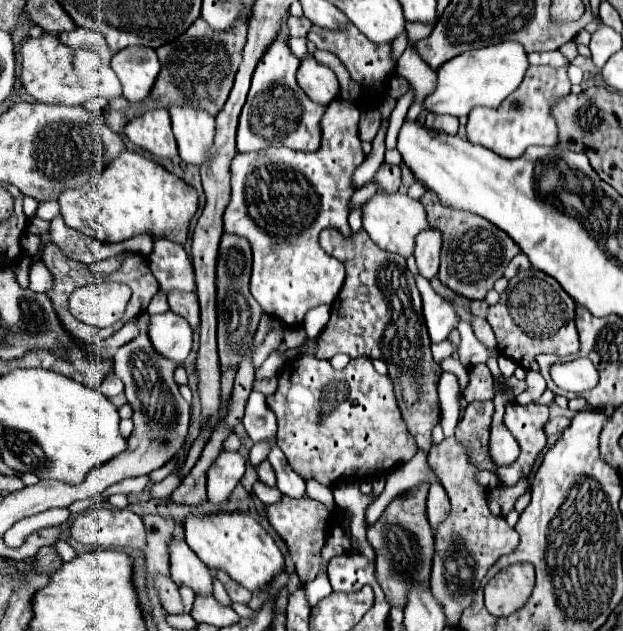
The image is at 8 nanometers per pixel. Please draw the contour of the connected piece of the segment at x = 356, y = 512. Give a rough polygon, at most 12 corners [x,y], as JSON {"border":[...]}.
{"border":[[343,479],[333,487],[339,509],[351,515],[351,535],[363,555],[375,559],[365,541],[365,511],[375,501],[363,495],[355,479]]}

